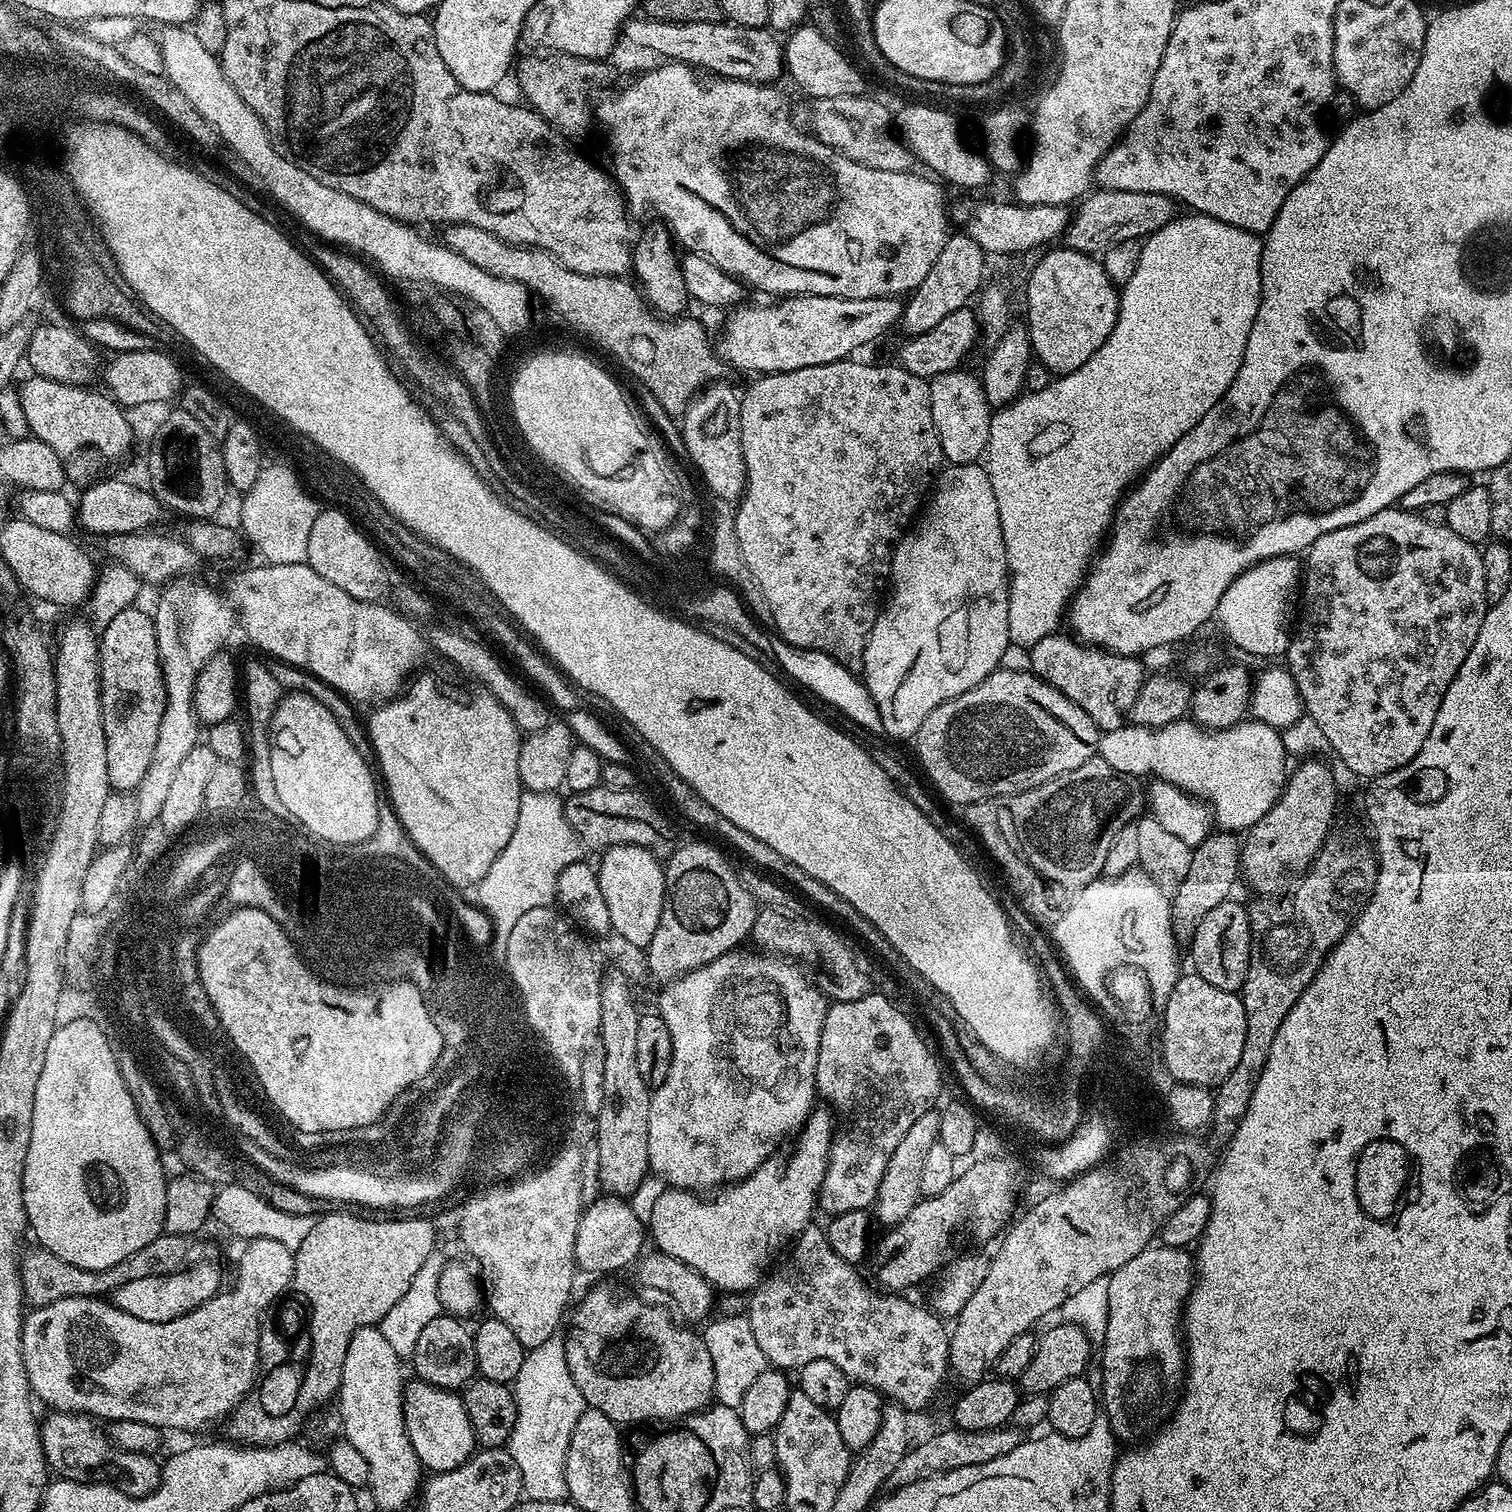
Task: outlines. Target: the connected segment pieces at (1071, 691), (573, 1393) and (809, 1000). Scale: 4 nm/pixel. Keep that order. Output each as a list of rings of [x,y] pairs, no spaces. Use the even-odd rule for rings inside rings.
[[[1063,631],[1051,632],[1042,642],[1038,642],[1027,653],[1030,671],[1054,686],[1070,702],[1082,706],[1086,714],[1096,723],[1101,733],[1116,730],[1126,724],[1125,714],[1131,713],[1134,698],[1142,690],[1146,679],[1143,659],[1135,656],[1123,656],[1109,652],[1106,648],[1097,648],[1095,644],[1086,644],[1075,635],[1063,636]]]
[[[557,1332],[542,1342],[541,1346],[527,1351],[518,1378],[513,1380],[512,1389],[517,1412],[506,1450],[518,1463],[525,1497],[534,1501],[567,1501],[566,1452],[574,1427],[588,1407],[566,1364],[563,1333]]]
[[[733,950],[722,954],[718,958],[714,958],[714,962],[696,968],[692,972],[685,972],[684,975],[676,977],[675,980],[665,983],[661,987],[664,989],[660,992],[658,1011],[670,1030],[672,1061],[670,1062],[670,1074],[666,1074],[666,1082],[662,1082],[662,1086],[658,1086],[652,1092],[650,1118],[648,1119],[648,1163],[651,1171],[665,1185],[683,1188],[686,1192],[704,1194],[709,1190],[719,1189],[725,1181],[735,1182],[747,1178],[758,1165],[764,1164],[770,1159],[775,1153],[772,1151],[775,1150],[776,1144],[782,1143],[788,1135],[791,1137],[793,1134],[799,1133],[808,1121],[810,1113],[814,1111],[814,1105],[818,1100],[816,1091],[818,1046],[822,1042],[822,1026],[826,1022],[830,1001],[813,981],[811,984],[804,977],[805,969],[799,963],[775,954],[761,954],[756,950],[744,951]]]

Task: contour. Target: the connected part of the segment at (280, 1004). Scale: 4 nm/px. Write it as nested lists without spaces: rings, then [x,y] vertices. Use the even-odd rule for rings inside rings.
[[[243,907],[229,912],[230,914],[225,918],[225,920],[218,921],[217,924],[214,925],[208,933],[207,931],[203,933],[196,956],[197,970],[198,974],[200,975],[200,984],[204,988],[207,1001],[212,1004],[213,1010],[217,1014],[219,1023],[224,1029],[225,1037],[227,1037],[227,1039],[230,1041],[231,1047],[235,1049],[237,1053],[240,1051],[241,1054],[245,1056],[243,1059],[247,1061],[249,1065],[251,1065],[251,1068],[255,1074],[259,1074],[260,1080],[264,1081],[265,1088],[268,1088],[268,1092],[271,1092],[273,1100],[276,1102],[276,1104],[280,1105],[280,1108],[284,1109],[284,1112],[286,1112],[288,1116],[292,1117],[292,1120],[294,1120],[296,1124],[299,1124],[302,1128],[306,1129],[339,1128],[347,1127],[350,1124],[362,1124],[376,1116],[376,1114],[380,1112],[382,1108],[384,1108],[384,1104],[388,1103],[388,1100],[391,1100],[392,1096],[394,1096],[397,1091],[400,1091],[400,1088],[404,1087],[404,1084],[407,1084],[407,1082],[410,1080],[414,1080],[416,1076],[427,1075],[427,1073],[435,1067],[436,1063],[438,1062],[438,1058],[442,1054],[444,1037],[439,1032],[438,1026],[435,1025],[433,1009],[430,1007],[430,1004],[428,1009],[428,1004],[426,1001],[424,1001],[423,994],[420,993],[414,985],[412,985],[413,981],[411,979],[393,980],[391,982],[385,983],[383,987],[380,988],[382,989],[380,992],[380,997],[376,997],[374,994],[375,991],[372,990],[353,988],[351,986],[345,986],[340,982],[329,982],[320,973],[310,973],[301,967],[300,961],[296,960],[295,956],[292,956],[292,951],[290,948],[288,948],[288,940],[286,936],[281,934],[279,930],[276,929],[275,920],[268,916],[268,914],[264,914],[262,909]]]

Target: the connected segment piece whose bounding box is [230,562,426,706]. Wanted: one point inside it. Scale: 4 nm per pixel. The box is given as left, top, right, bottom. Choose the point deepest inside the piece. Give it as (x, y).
(365, 651)

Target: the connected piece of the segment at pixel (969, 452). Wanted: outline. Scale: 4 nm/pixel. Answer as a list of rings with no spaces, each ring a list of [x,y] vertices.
[[[964,371],[938,374],[932,377],[928,385],[930,410],[934,414],[934,430],[938,430],[938,442],[948,464],[975,464],[988,450],[994,408],[987,402],[981,377],[976,374],[971,376]]]

